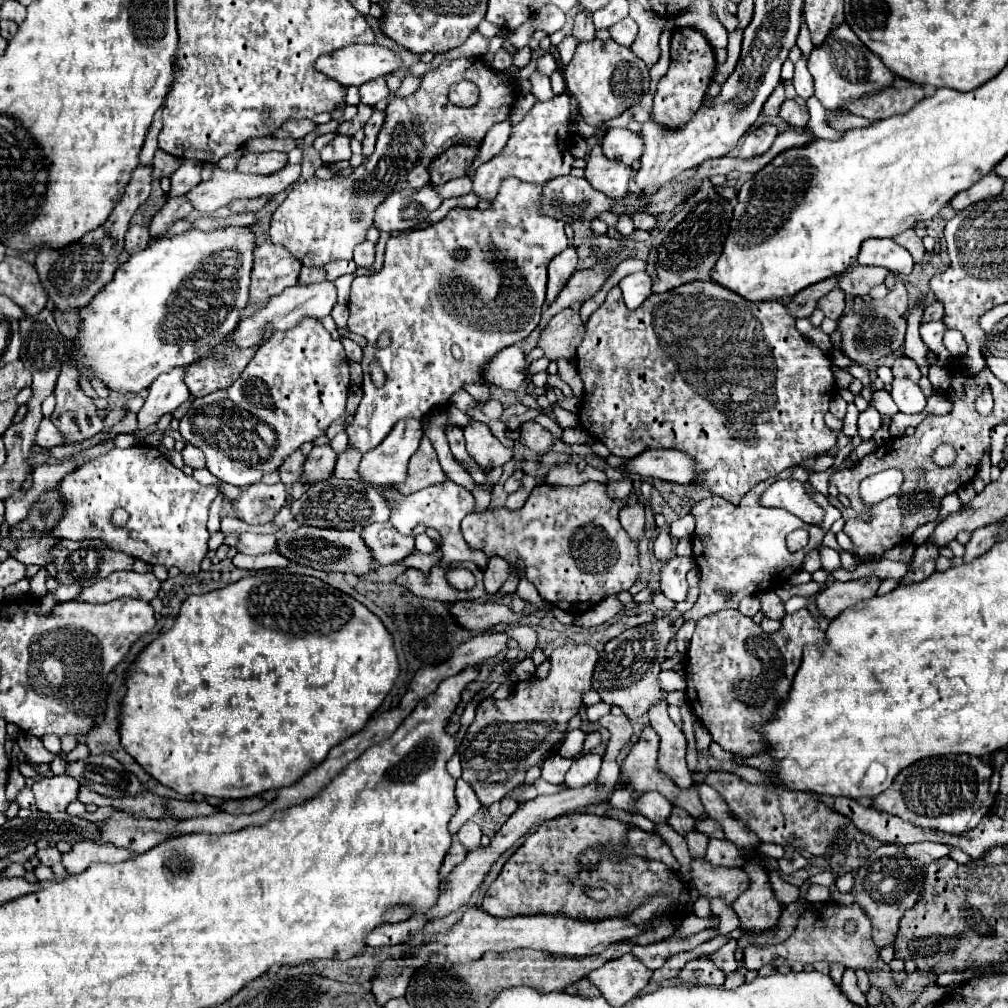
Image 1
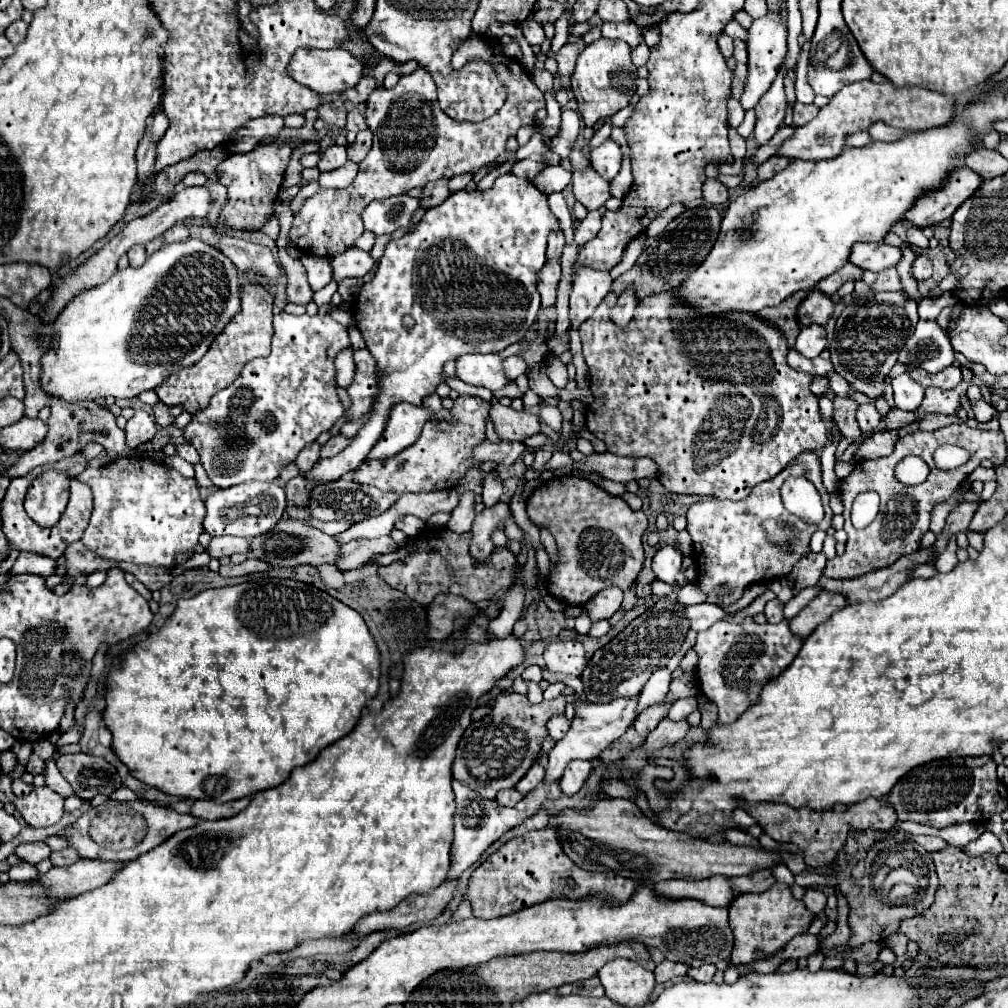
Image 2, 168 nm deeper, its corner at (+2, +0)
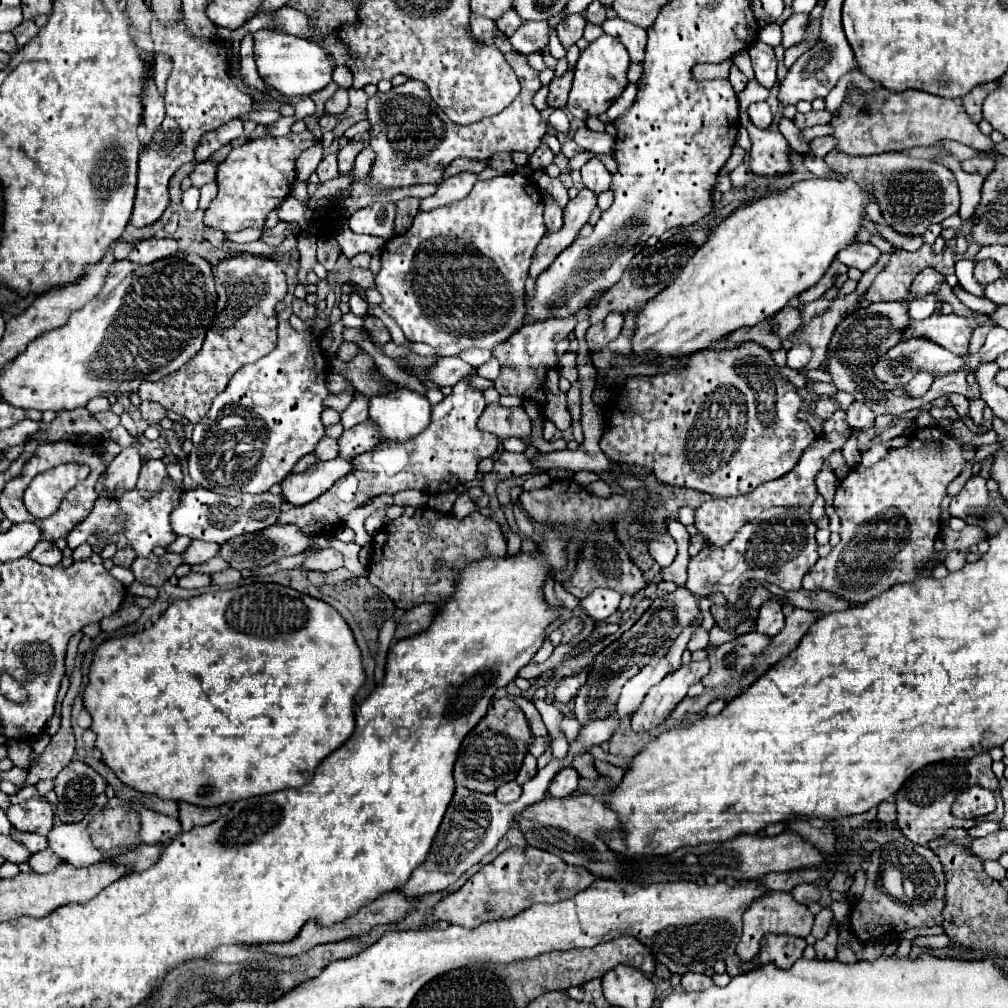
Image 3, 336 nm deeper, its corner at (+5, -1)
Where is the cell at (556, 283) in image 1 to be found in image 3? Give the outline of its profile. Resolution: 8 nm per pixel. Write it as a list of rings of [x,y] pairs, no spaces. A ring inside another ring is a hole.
[[[544,198],[544,220],[548,232],[554,232],[562,226],[562,208],[554,198]]]

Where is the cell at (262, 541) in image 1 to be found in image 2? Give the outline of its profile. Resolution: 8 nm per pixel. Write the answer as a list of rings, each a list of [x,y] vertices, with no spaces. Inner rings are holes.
[[[223,535],[223,537],[213,537],[207,553],[215,559],[223,557],[223,555],[233,555],[233,553],[251,553],[249,549],[249,539],[245,537],[233,537],[233,535]]]

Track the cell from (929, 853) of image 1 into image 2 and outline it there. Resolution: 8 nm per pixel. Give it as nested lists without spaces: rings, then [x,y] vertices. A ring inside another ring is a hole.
[[[985,831],[985,833],[981,833],[981,837],[979,837],[979,839],[975,839],[975,841],[967,843],[965,847],[961,847],[961,851],[965,851],[967,855],[983,855],[983,853],[999,855],[999,853],[1003,851],[1003,847],[1001,847],[999,839],[997,839],[993,833]]]

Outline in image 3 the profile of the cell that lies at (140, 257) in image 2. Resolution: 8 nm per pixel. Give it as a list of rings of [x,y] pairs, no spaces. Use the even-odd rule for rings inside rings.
[[[118,260],[118,262],[114,262],[114,264],[110,266],[108,278],[106,278],[102,290],[98,292],[98,296],[106,296],[110,290],[114,290],[134,268],[136,268],[136,266],[134,266],[132,262],[128,262],[128,260]]]

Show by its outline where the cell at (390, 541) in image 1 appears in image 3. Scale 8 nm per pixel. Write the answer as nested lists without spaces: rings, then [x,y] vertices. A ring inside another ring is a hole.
[[[326,548],[326,550],[318,550],[306,556],[302,568],[304,570],[318,570],[318,572],[330,572],[342,566],[342,554],[334,548]]]

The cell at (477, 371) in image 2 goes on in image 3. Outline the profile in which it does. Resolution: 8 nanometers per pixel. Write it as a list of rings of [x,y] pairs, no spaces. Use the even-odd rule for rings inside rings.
[[[450,356],[450,358],[438,358],[434,366],[426,368],[426,376],[420,378],[420,382],[424,384],[426,380],[434,382],[436,386],[454,386],[458,380],[470,376],[474,372],[472,366],[468,366],[466,362],[462,362],[458,356]]]

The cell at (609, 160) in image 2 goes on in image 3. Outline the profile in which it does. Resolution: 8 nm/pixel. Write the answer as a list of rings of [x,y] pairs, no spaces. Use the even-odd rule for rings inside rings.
[[[592,158],[582,166],[582,182],[588,190],[592,190],[594,194],[602,194],[606,190],[610,190],[610,182],[612,182],[612,174],[606,170],[606,166],[598,160]]]

